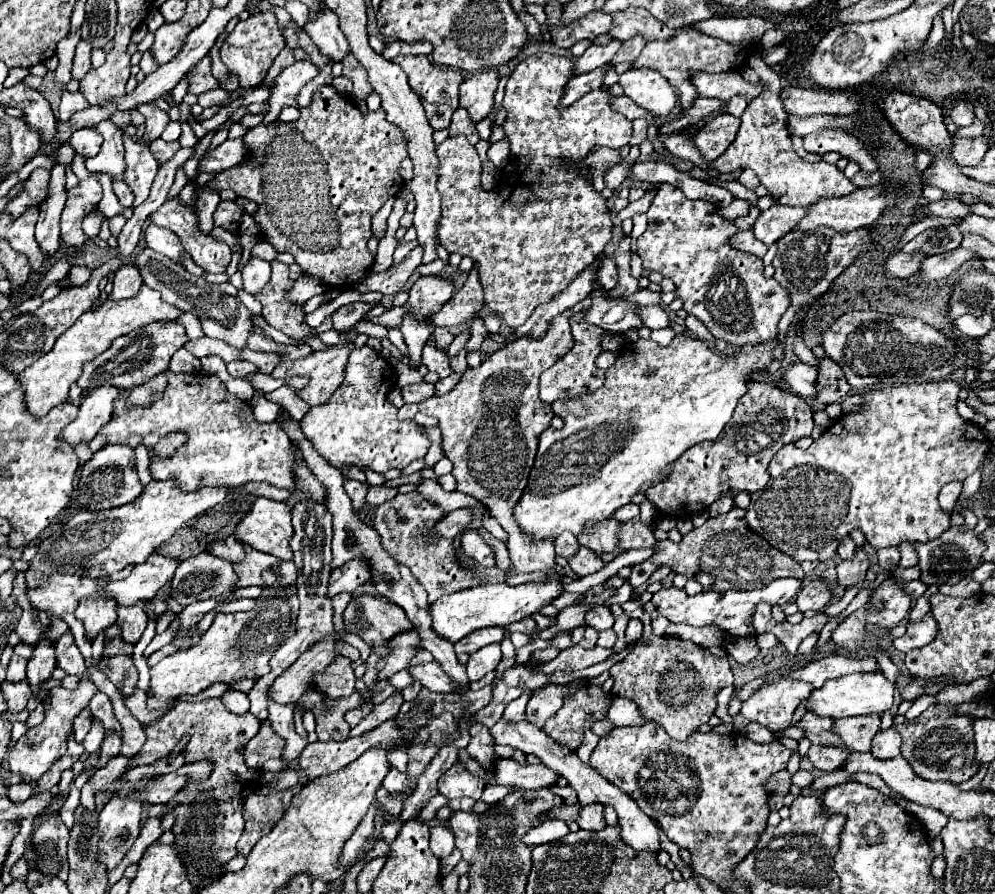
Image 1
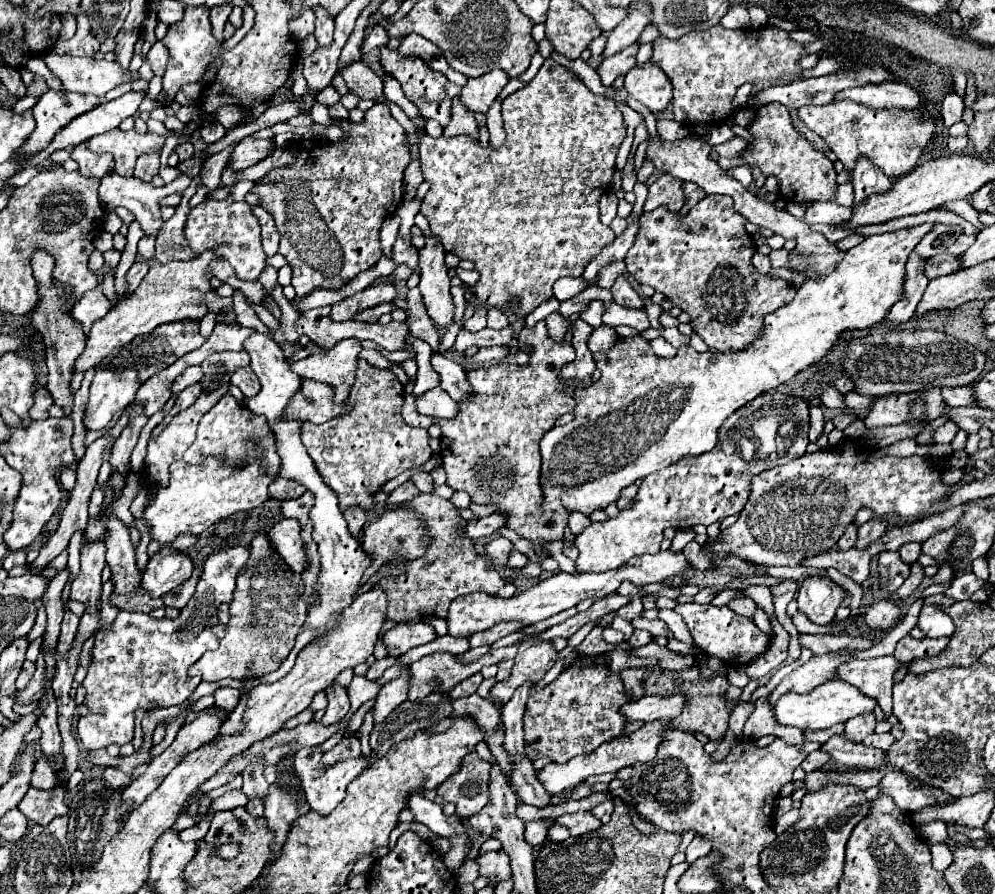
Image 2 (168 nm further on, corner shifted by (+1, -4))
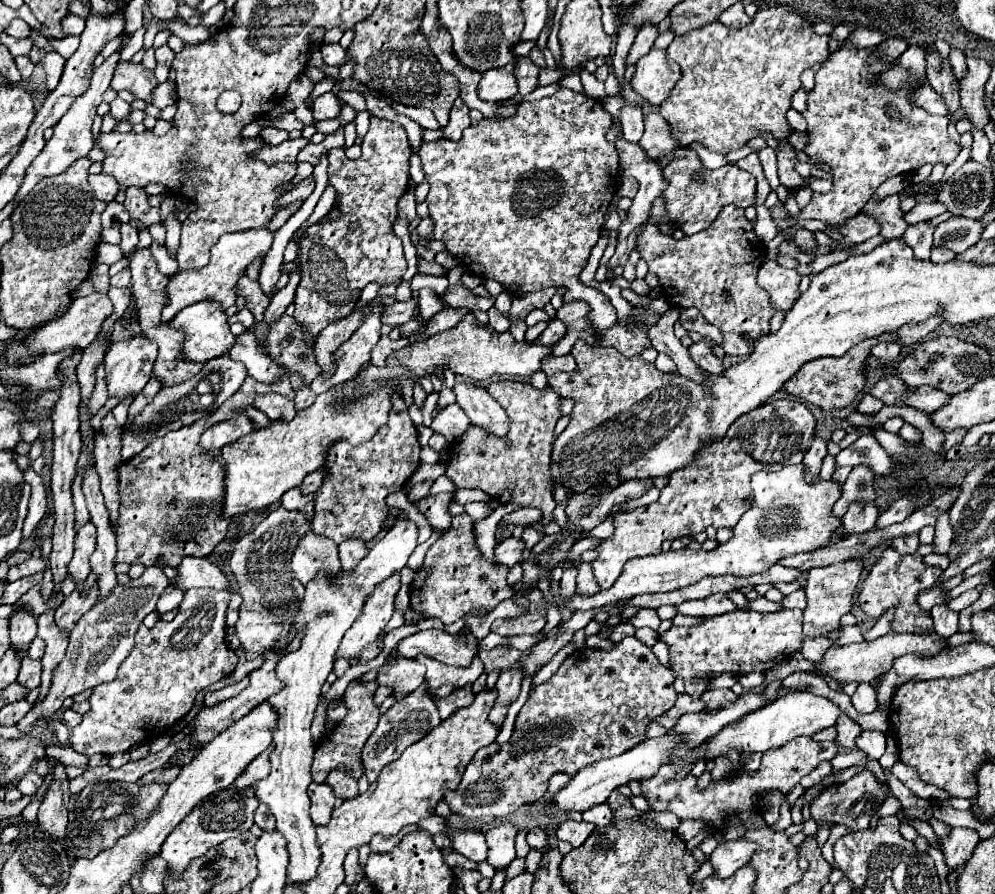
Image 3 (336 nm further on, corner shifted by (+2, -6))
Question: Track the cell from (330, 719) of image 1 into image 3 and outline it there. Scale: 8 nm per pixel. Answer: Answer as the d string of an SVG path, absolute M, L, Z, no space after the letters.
M339 769L331 771L329 777L327 777L327 783L333 787L335 795L343 801L347 801L351 797L357 797L357 793L359 793L357 791L357 781L347 771L339 771Z

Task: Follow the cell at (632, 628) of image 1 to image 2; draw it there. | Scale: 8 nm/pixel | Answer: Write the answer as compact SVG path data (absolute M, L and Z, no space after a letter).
M636 629L636 631L632 633L628 645L630 645L630 647L642 647L642 645L646 645L646 643L650 643L650 641L652 641L652 635L650 635L648 631L640 631L640 629Z

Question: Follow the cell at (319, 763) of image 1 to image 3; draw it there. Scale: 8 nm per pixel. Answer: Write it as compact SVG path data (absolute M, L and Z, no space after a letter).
M311 783L309 785L311 797L311 819L315 825L327 825L331 819L331 811L335 807L335 793L327 783Z

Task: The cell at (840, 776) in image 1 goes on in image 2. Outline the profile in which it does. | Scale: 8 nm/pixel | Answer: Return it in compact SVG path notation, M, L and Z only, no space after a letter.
M888 771L884 775L884 779L880 781L880 793L890 795L894 803L904 811L912 811L924 805L936 805L926 793L916 791L900 771Z

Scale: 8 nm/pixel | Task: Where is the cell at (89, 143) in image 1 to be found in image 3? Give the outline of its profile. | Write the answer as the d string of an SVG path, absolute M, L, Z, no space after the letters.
M99 173L99 175L89 175L89 183L91 183L93 193L95 193L97 199L101 199L101 201L105 201L105 203L115 201L117 191L119 191L119 185L117 185L117 181L115 181L113 177L107 177L107 175L103 175L103 173Z

